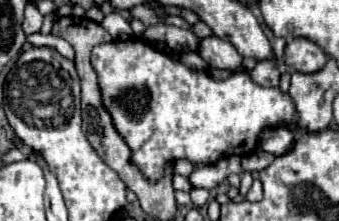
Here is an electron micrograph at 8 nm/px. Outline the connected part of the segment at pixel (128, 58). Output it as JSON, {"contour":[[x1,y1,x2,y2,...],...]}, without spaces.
{"contour":[[139,38,99,44,93,48,91,62,99,76,103,104,109,110,117,132,129,144,131,160,149,180,157,180,163,174,165,162,175,162,179,158,187,158,195,168,201,168,215,164,223,156,247,156,255,152,257,138,267,126,279,126,281,122,285,122,289,130,295,130,293,122,297,118,297,110,289,94,281,94,279,88,263,88,259,84,253,84,249,74,235,72,227,80,213,80,207,72,191,70,179,60,169,58,167,54,155,50]]}

